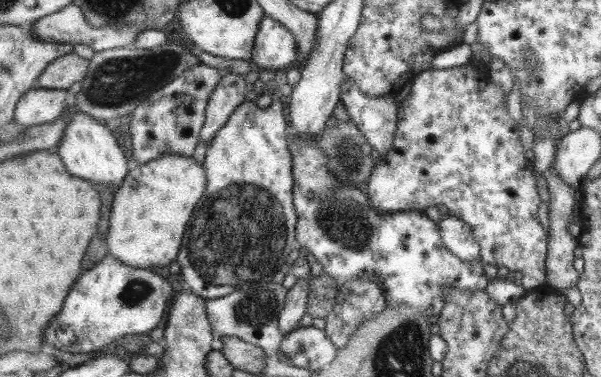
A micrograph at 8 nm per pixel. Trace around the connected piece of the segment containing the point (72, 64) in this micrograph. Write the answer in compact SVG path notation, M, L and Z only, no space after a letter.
M73 52L57 58L42 73L36 88L67 90L73 82L81 82L86 76L88 59L76 56Z

